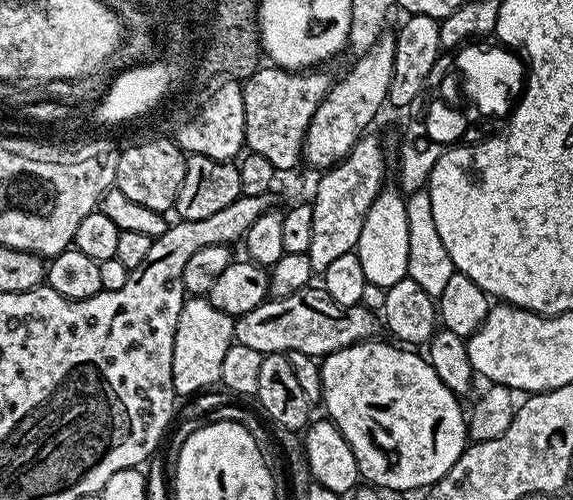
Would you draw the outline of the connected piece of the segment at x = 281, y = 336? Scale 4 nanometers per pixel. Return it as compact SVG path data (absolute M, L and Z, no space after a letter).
M310 285L303 288L302 291L296 291L282 299L267 298L258 307L235 319L233 333L236 342L248 345L251 349L259 349L259 353L263 356L298 351L314 357L324 357L339 349L347 349L356 343L372 340L376 336L373 334L376 333L377 327L379 331L378 316L374 312L373 315L365 308L365 305L344 307L335 301L331 301L331 297L320 286Z

